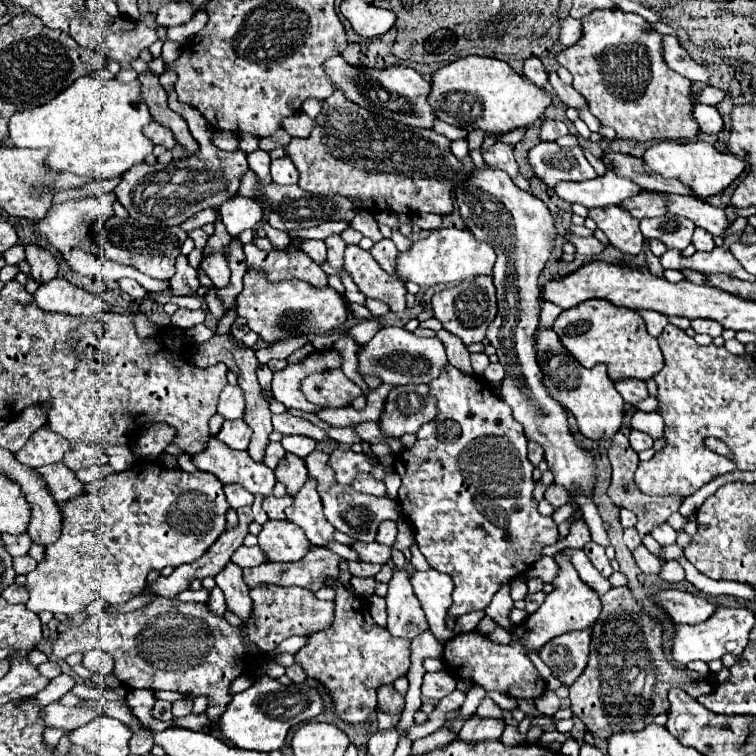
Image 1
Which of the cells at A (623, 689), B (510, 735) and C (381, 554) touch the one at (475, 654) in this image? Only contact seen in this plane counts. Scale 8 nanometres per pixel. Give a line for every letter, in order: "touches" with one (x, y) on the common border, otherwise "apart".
A: touches (600, 612)
B: apart
C: apart

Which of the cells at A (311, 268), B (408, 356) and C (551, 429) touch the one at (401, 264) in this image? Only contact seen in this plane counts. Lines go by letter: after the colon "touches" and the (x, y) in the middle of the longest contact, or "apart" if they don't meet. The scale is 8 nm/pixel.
A: apart
B: apart
C: touches (484, 242)

